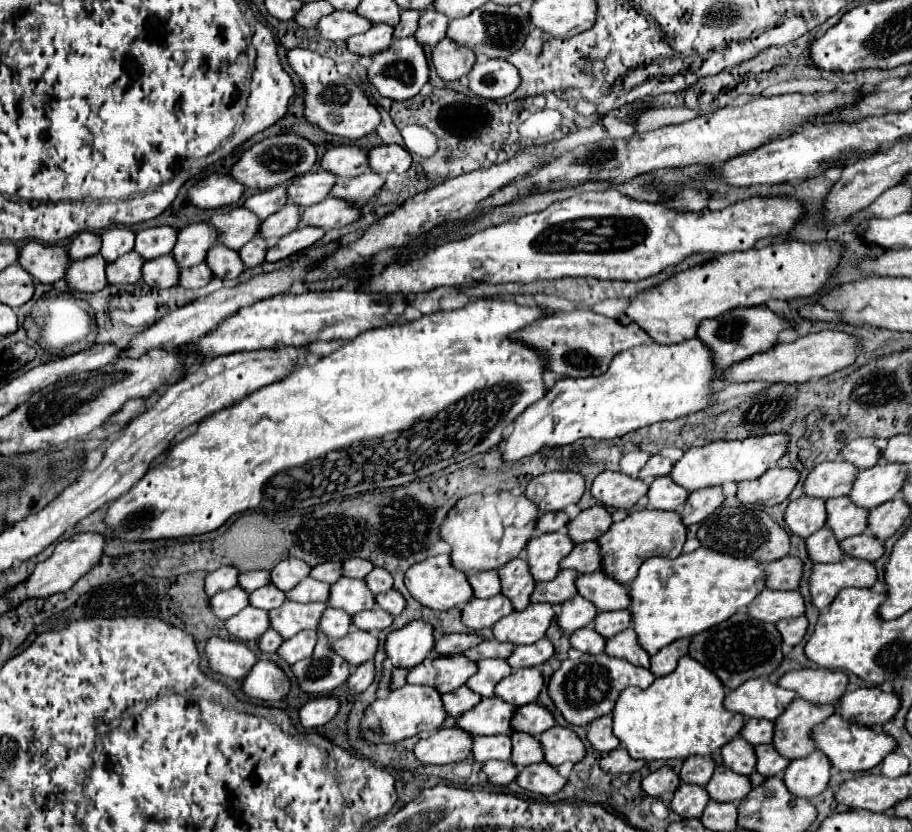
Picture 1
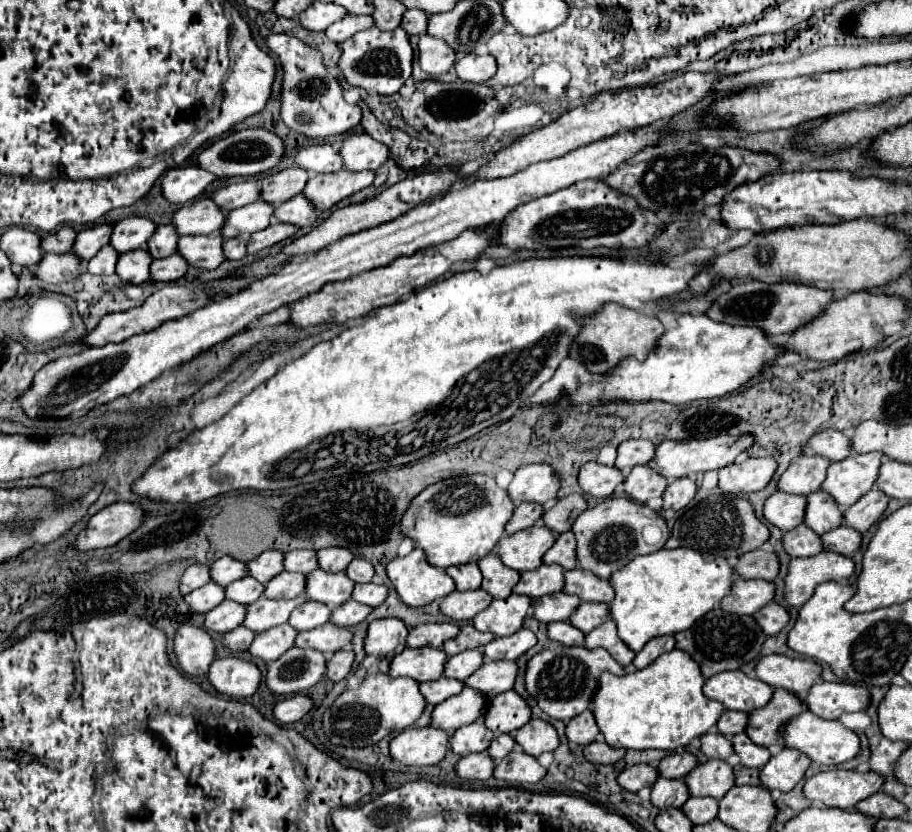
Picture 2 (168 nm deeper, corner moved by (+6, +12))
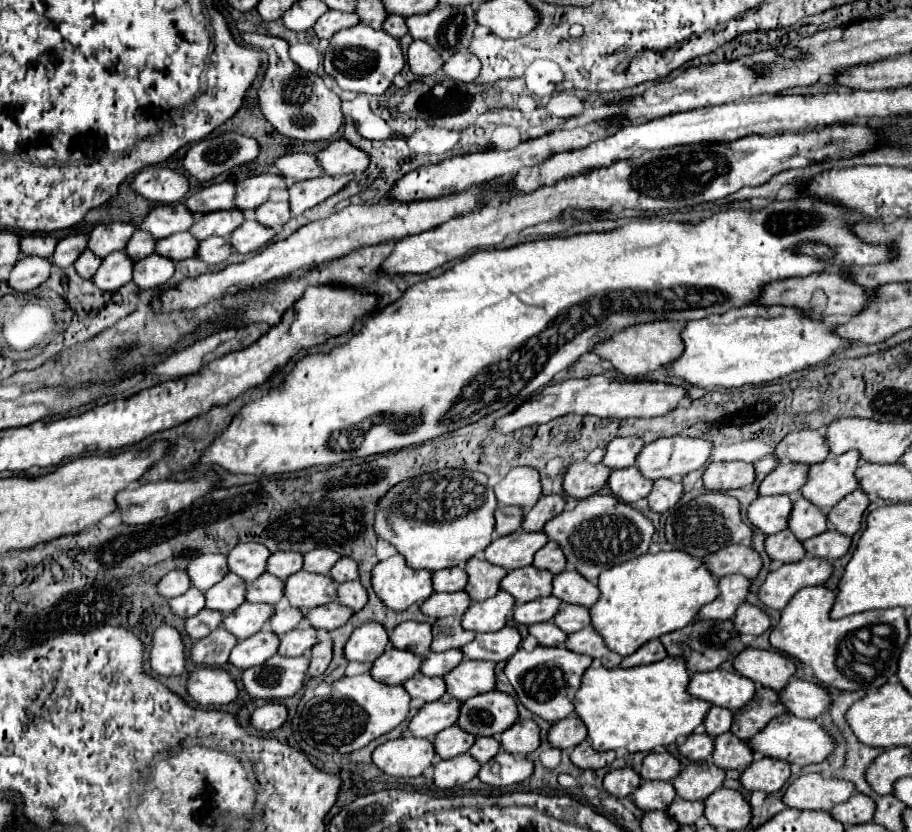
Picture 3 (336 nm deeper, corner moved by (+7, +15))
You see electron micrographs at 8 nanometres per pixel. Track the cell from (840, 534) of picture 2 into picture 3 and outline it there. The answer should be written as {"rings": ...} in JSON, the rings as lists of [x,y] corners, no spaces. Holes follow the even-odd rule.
{"rings":[[[826,530],[824,534],[812,536],[808,540],[804,540],[804,548],[808,554],[818,556],[818,558],[826,558],[826,560],[836,560],[840,556],[844,556],[850,548],[850,538],[844,538],[840,532],[832,532]]]}

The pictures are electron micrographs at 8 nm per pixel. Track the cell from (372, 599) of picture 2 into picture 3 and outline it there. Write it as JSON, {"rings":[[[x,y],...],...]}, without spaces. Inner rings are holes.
{"rings":[[[360,580],[356,582],[344,582],[338,586],[338,598],[340,598],[340,604],[344,606],[350,606],[352,610],[360,610],[366,606],[368,602],[368,592],[366,588],[360,584]]]}

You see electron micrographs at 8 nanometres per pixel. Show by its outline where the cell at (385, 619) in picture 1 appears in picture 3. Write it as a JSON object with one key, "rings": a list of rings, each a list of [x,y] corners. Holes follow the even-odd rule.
{"rings":[[[330,602],[330,604],[324,604],[320,608],[314,608],[314,610],[308,610],[306,612],[306,620],[318,628],[318,630],[336,630],[340,626],[344,626],[350,616],[352,616],[352,608],[344,608],[340,602]]]}

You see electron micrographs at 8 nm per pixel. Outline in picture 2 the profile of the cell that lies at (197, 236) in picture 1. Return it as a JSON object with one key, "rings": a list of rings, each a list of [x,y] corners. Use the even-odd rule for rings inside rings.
{"rings":[[[159,225],[147,243],[147,251],[153,259],[169,257],[177,249],[177,239],[179,237],[173,231],[173,225]]]}

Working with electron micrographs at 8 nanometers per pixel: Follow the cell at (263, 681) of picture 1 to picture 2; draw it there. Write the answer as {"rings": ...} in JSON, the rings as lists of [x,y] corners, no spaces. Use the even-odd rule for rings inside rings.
{"rings":[[[227,657],[217,659],[209,665],[207,681],[221,695],[227,695],[231,699],[245,699],[257,691],[261,673],[253,663],[245,659]]]}

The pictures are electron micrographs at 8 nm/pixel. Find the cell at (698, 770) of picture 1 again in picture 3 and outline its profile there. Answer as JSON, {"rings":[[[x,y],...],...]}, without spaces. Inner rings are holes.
{"rings":[[[650,752],[644,758],[644,766],[640,770],[642,780],[674,780],[680,774],[680,760],[670,752]]]}

